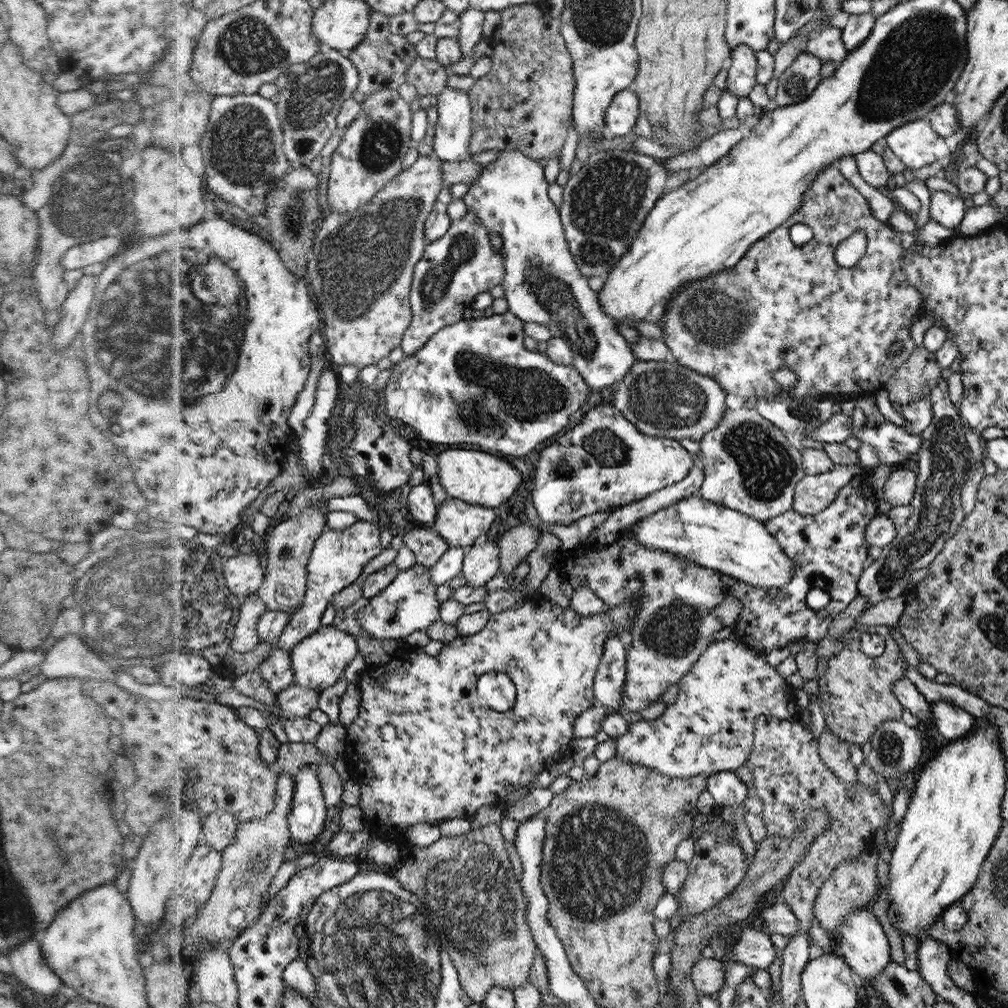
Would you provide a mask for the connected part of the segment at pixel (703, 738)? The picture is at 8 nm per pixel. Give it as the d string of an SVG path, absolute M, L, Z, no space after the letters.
M735 639L716 640L703 652L679 683L675 701L667 705L661 716L647 721L631 722L628 732L615 737L615 756L632 764L640 764L674 778L688 778L700 774L735 771L744 766L754 750L756 720L768 715L778 720L794 716L798 706L796 689L767 664L765 655L744 646Z

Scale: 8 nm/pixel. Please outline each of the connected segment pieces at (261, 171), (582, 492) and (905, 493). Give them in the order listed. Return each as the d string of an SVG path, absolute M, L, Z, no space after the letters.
M259 93L238 96L216 95L212 101L210 128L196 159L206 176L208 192L263 219L269 212L268 195L283 184L283 178L295 168L296 163L288 158L286 152L279 104L275 99L264 98Z
M598 401L590 406L588 412L579 415L579 420L569 432L556 437L540 450L540 460L538 460L540 468L536 470L534 476L534 490L530 499L540 521L550 526L569 526L588 514L596 514L613 506L621 507L642 500L652 492L680 482L688 476L689 470L695 465L693 456L678 440L644 435L624 417L624 414L620 413L620 410Z
M900 467L892 472L883 487L883 500L892 504L892 507L901 507L911 504L915 498L917 472L914 467Z

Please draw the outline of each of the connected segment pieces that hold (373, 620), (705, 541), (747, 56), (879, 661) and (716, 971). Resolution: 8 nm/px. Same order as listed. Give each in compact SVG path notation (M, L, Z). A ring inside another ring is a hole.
M420 563L401 571L398 578L382 593L370 600L369 605L358 612L365 630L377 639L402 639L416 630L426 630L440 620L441 605L436 599L437 586L432 582L431 570Z
M692 494L644 516L623 535L634 536L637 543L653 549L691 558L700 566L716 569L718 573L727 574L762 590L781 590L789 584L793 576L791 558L762 521L736 509L706 500L698 494Z
M746 45L732 50L732 64L728 69L726 89L738 99L748 97L756 86L758 58L756 51Z
M862 625L855 629L851 626L846 630L852 636L848 645L844 645L836 655L821 658L828 661L824 676L816 676L819 684L819 705L825 724L838 738L850 745L868 742L883 720L900 719L904 710L896 698L893 684L899 678L905 677L907 663L892 638L890 629L886 625ZM864 634L878 634L884 640L884 652L880 656L864 656L860 648L860 640Z
M702 957L690 969L694 988L702 995L718 994L724 986L726 963L715 958Z

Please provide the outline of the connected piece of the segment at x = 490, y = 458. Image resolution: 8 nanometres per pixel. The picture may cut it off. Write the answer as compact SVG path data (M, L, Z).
M446 450L437 459L440 484L449 497L460 499L466 504L495 509L504 504L516 492L522 476L500 456L476 450Z

